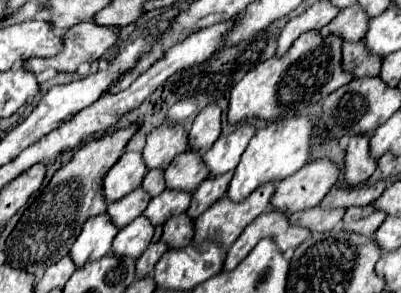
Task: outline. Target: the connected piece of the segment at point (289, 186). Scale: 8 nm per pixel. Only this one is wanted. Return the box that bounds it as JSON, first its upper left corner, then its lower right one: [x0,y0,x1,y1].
[272,158,340,214]

